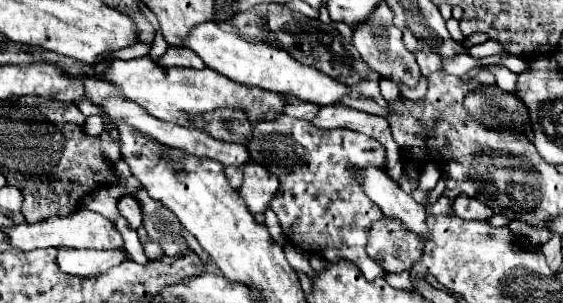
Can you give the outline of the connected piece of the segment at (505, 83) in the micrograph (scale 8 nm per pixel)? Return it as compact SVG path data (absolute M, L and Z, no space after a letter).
M490 64L486 67L481 67L482 69L492 73L496 77L496 83L501 89L513 92L516 88L516 81L519 74L513 73L506 67L498 64Z

